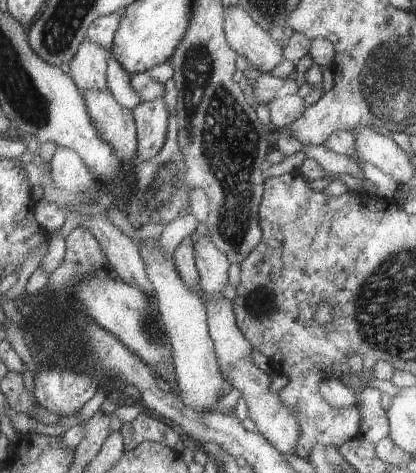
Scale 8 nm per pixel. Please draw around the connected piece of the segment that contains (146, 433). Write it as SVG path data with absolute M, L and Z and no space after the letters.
M145 411L133 422L123 423L120 432L123 434L126 452L136 450L143 442L154 441L186 455L181 434Z

